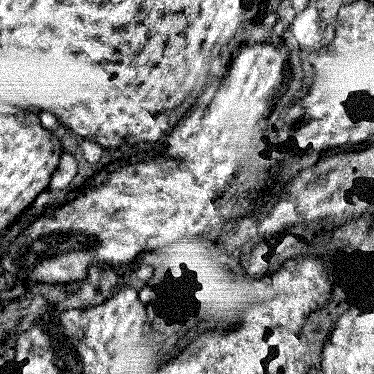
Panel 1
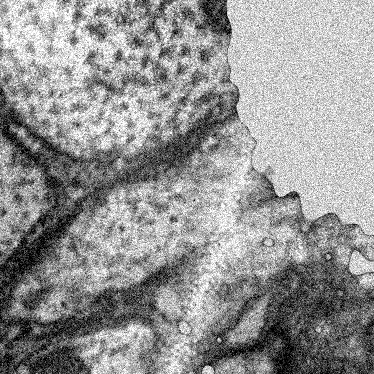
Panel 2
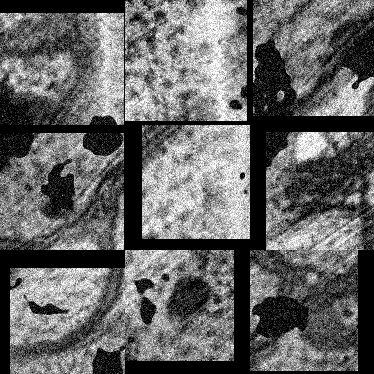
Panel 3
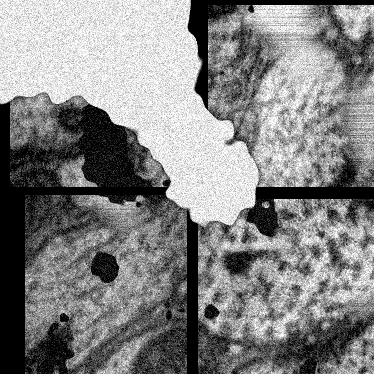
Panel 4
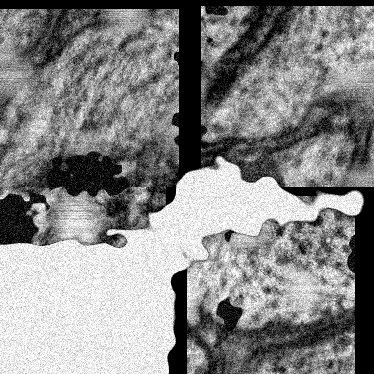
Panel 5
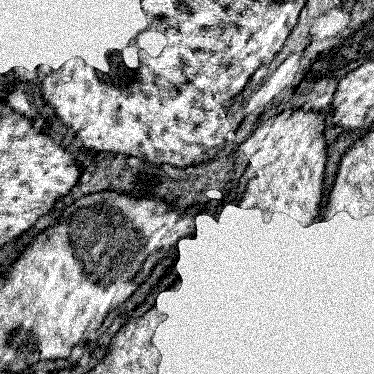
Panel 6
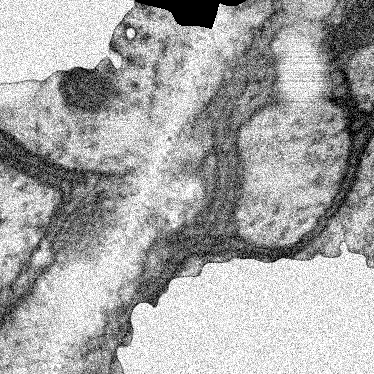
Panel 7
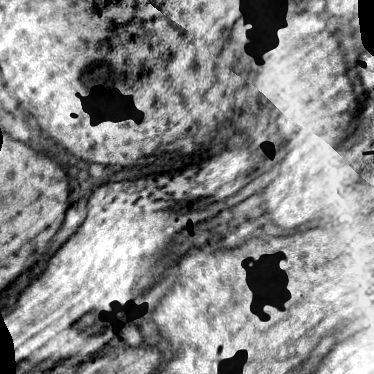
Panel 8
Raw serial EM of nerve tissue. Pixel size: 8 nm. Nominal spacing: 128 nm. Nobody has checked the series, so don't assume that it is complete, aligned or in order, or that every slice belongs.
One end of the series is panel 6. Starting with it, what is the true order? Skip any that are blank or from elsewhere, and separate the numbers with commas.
6, 7, 3, 8, 4, 5, 2, 1

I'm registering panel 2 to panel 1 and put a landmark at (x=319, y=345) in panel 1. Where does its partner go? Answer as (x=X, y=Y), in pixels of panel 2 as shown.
(x=352, y=346)

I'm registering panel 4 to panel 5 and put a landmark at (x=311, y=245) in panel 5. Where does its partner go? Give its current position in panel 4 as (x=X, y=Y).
(x=310, y=244)

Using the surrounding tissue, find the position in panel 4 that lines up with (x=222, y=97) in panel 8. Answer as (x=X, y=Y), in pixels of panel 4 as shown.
(x=360, y=287)

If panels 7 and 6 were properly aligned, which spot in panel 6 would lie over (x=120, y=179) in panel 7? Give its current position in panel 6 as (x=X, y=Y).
(x=140, y=167)

